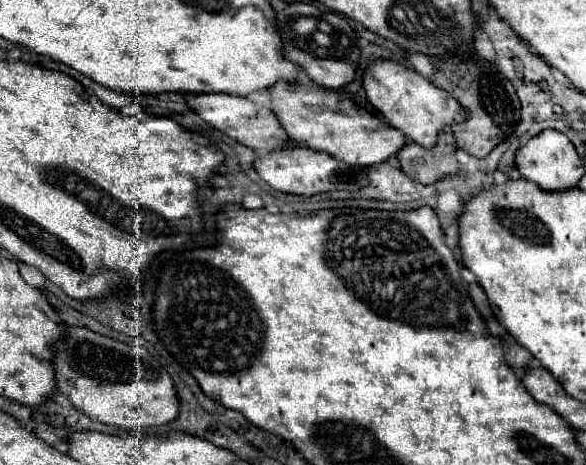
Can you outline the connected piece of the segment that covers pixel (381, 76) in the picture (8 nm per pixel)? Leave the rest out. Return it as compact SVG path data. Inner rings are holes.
M389 59L373 61L363 73L363 91L369 103L383 113L383 117L397 129L405 133L411 141L421 147L433 147L437 141L437 133L455 121L465 117L459 103L443 89L433 85L427 77L419 75L413 69L407 69L401 63Z

